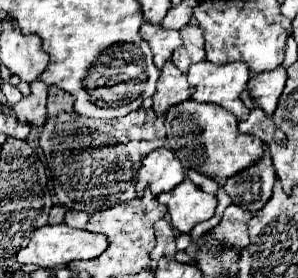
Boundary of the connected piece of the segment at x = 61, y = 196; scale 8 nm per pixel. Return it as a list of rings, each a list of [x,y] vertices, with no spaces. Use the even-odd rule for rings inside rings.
[[[50,86],[46,108],[48,116],[40,134],[40,148],[44,150],[58,202],[68,210],[94,214],[132,200],[142,158],[164,146],[164,116],[138,108],[124,116],[122,122],[92,120],[78,114],[72,106],[72,96],[58,86]]]

